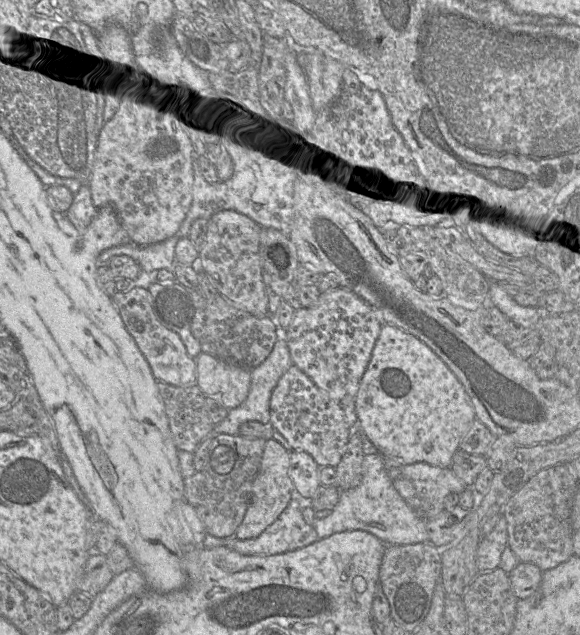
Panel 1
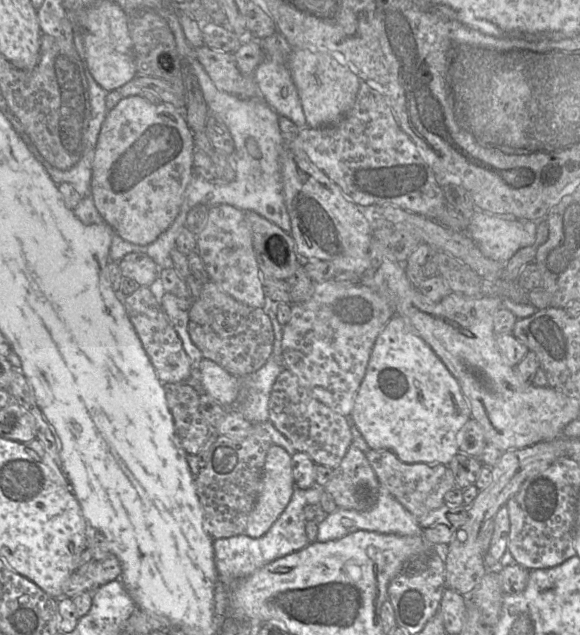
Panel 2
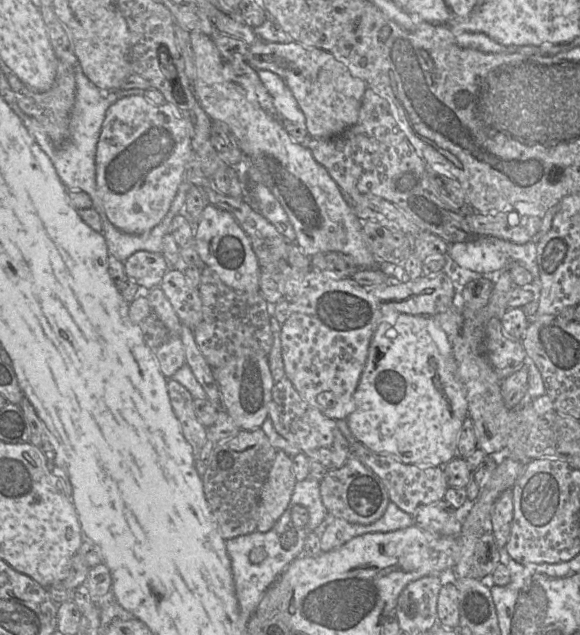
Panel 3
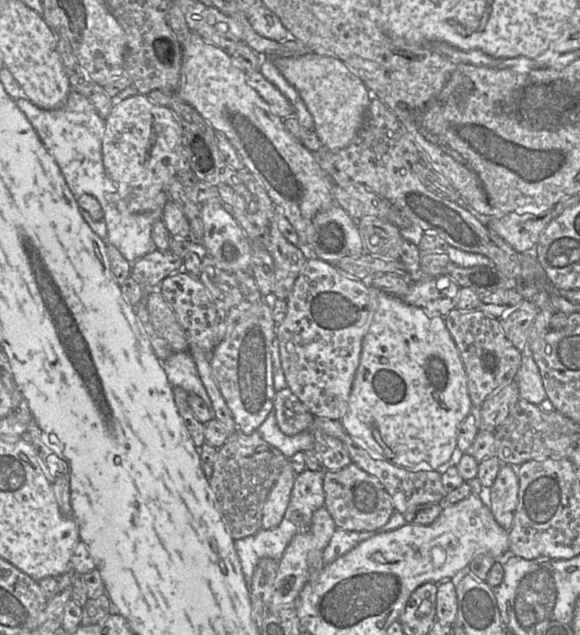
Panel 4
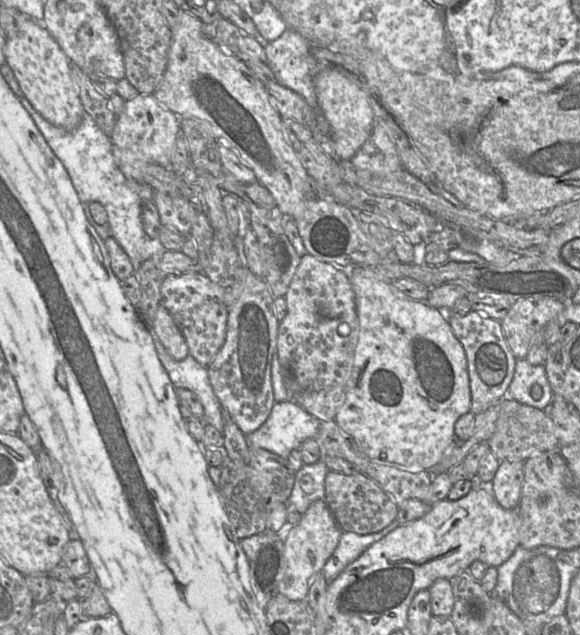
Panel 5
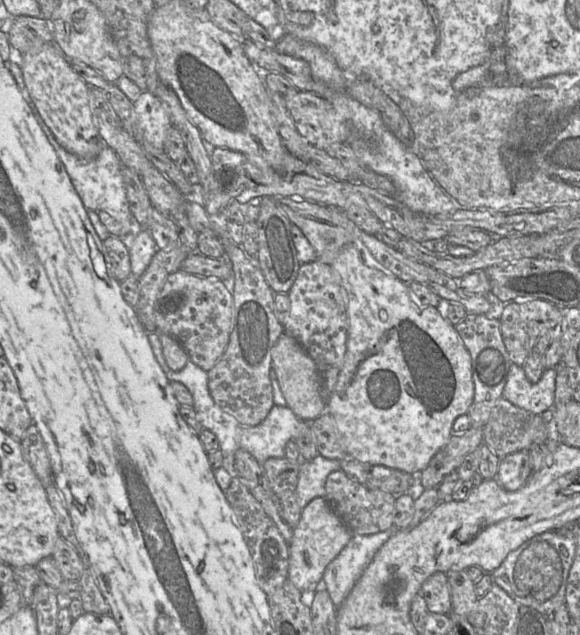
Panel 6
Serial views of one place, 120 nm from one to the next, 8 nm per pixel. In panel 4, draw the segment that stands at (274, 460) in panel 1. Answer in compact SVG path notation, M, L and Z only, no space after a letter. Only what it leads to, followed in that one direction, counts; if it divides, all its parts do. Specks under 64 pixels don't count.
M287 461L263 505L261 529L275 528L281 523L290 501L295 476L290 461Z

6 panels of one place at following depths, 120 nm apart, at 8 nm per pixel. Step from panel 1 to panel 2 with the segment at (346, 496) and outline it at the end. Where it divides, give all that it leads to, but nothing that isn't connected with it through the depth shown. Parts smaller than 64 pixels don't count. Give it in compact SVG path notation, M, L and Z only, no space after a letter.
M380 486L377 504L371 510L357 511L338 508L332 513L329 513L317 527L316 541L318 542L337 540L359 530L381 534L422 536L422 529L419 525L418 518L408 511L384 486Z

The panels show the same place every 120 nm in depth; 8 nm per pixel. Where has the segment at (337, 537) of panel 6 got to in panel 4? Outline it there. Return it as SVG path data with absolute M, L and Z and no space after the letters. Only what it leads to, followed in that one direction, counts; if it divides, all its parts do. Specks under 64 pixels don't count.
M325 507L317 509L308 527L301 529L286 547L278 564L278 571L272 588L269 612L275 612L284 606L293 606L300 591L308 581L307 556L310 551L321 550L328 545L335 530L334 520Z

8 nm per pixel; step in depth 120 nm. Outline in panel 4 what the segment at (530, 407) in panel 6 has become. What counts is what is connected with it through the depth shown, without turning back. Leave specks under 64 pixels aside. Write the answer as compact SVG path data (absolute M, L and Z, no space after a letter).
M526 347L521 353L521 366L514 382L518 385L521 399L535 405L540 405L547 398L547 395L539 368L533 359L532 351L529 347Z

